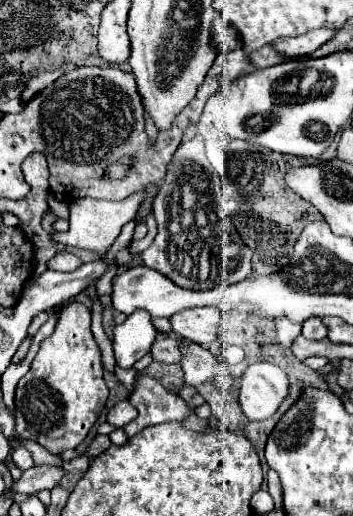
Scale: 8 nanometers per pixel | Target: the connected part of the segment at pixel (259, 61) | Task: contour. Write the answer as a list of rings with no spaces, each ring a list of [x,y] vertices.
[[[271,44],[265,46],[265,48],[259,48],[257,52],[249,52],[247,58],[249,58],[251,64],[257,64],[257,68],[265,68],[265,66],[273,66],[273,64],[283,62],[283,60],[277,56],[277,52],[273,52],[273,46],[271,46]]]

